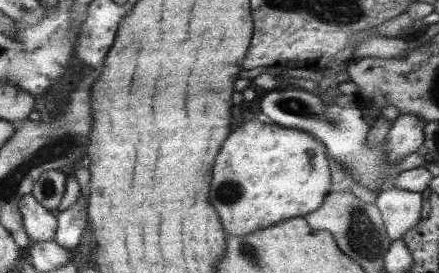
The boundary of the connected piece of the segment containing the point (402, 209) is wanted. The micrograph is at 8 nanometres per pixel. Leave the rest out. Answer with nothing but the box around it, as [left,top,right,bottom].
[375,187,423,241]

